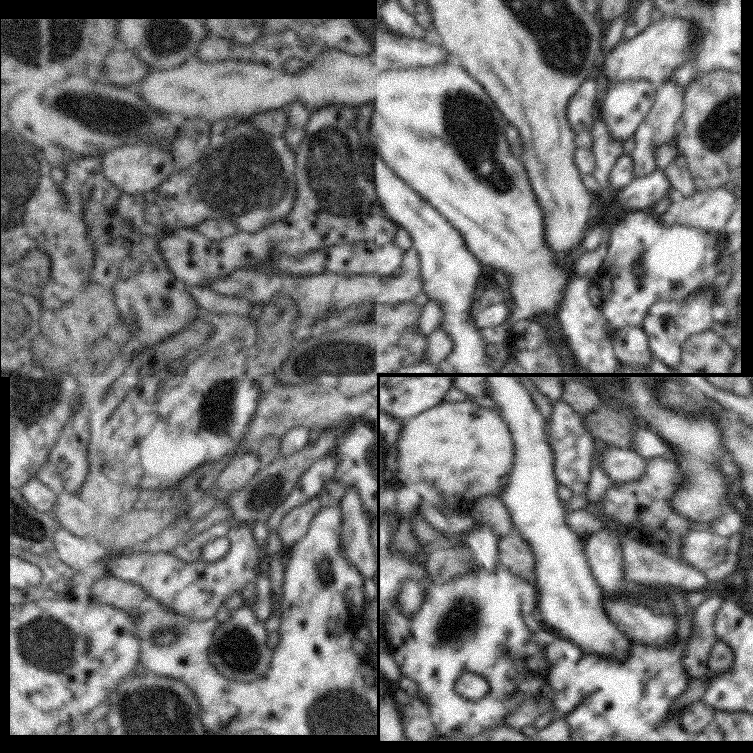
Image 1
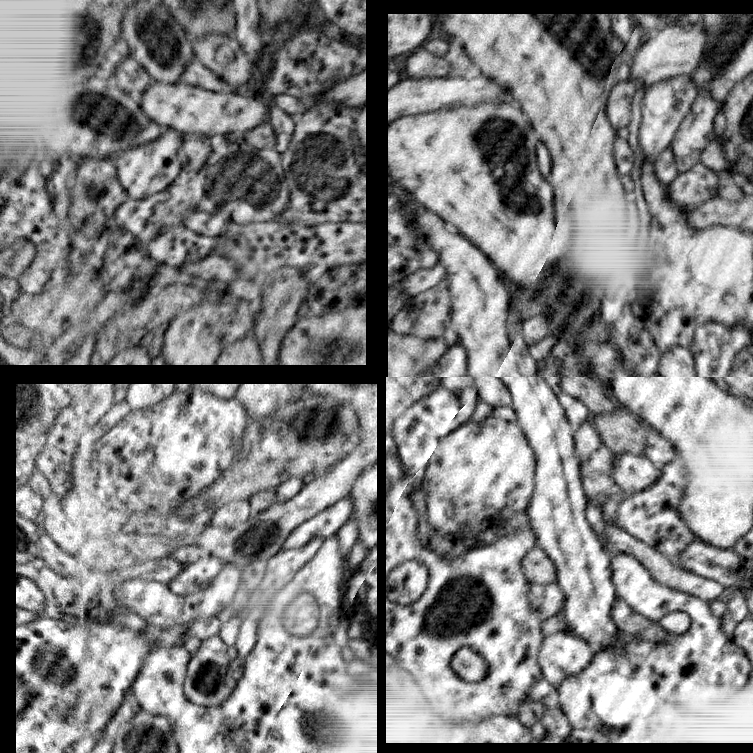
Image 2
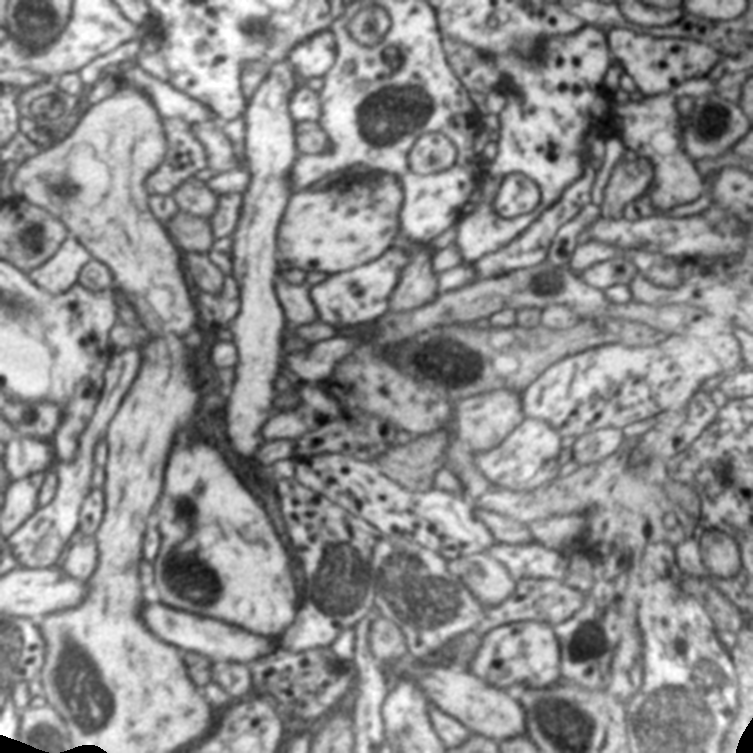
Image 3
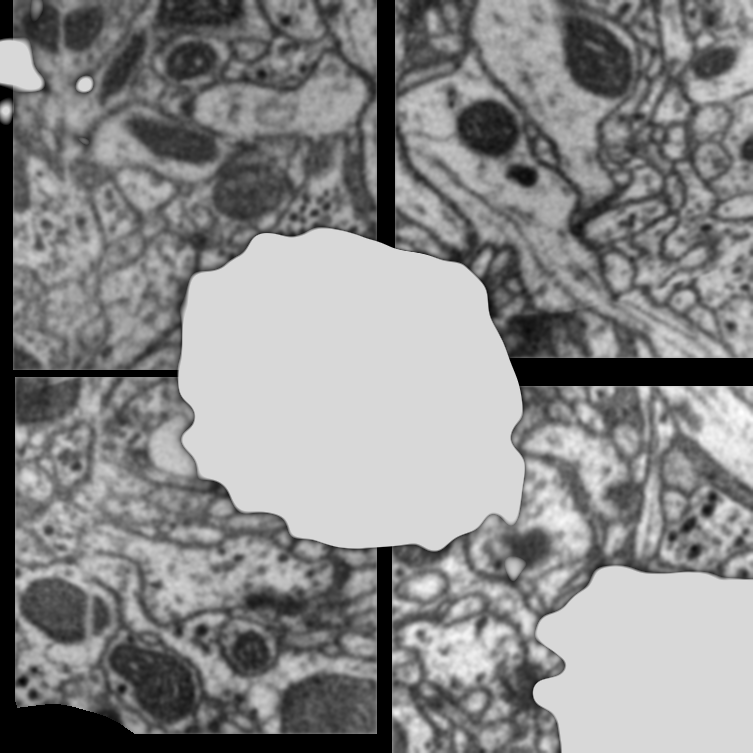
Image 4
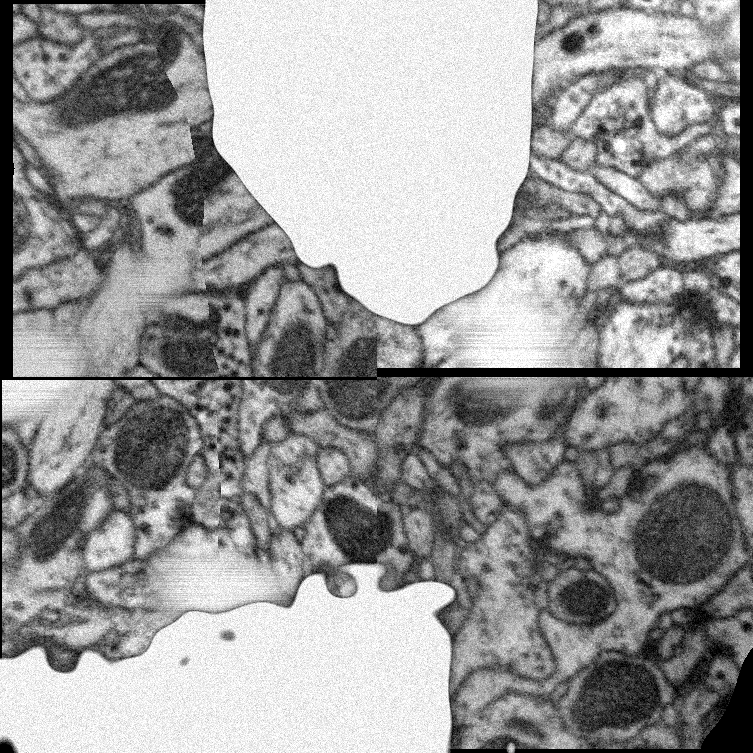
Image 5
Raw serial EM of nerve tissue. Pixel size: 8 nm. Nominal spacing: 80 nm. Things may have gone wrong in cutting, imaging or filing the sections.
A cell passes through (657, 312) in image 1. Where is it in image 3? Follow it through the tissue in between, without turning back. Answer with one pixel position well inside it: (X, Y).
(59, 271)

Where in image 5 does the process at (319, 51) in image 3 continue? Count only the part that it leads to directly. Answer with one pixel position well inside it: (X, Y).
(734, 274)

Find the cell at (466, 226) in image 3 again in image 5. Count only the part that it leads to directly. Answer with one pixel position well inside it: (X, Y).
(676, 542)

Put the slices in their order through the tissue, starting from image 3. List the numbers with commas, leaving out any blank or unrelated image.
3, 2, 1, 5, 4

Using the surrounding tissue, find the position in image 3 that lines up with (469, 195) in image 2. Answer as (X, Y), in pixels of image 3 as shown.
(230, 521)

